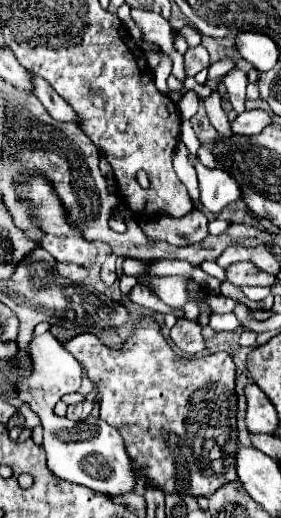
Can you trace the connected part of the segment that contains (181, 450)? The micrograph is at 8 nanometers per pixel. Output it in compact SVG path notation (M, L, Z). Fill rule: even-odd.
M147 318L139 324L139 328L135 330L135 334L123 344L121 350L111 350L107 348L103 342L97 342L97 336L95 334L89 334L89 332L83 332L83 334L77 334L75 338L63 342L65 344L65 350L69 350L75 360L85 368L87 376L91 382L97 384L97 394L99 394L99 406L101 406L101 420L105 420L107 424L115 426L123 440L125 440L125 448L135 464L135 474L139 476L139 484L143 482L143 478L147 478L149 482L153 482L153 486L165 490L165 494L193 494L193 496L211 496L217 488L221 488L225 482L231 482L231 480L237 480L237 472L235 472L235 444L229 444L229 442L237 442L237 398L235 398L235 364L231 360L231 356L227 352L217 352L217 354L211 354L207 358L181 358L177 356L171 346L165 342L165 338L161 336L159 332L159 326L153 318Z

